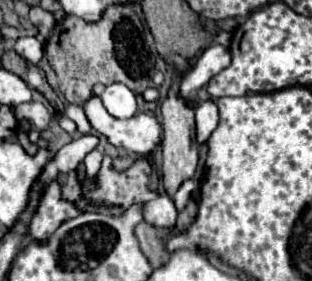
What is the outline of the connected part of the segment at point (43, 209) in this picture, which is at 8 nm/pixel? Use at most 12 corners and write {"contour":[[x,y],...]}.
{"contour":[[61,183],[41,187],[29,239],[45,243],[61,223],[81,215],[61,197]]}

